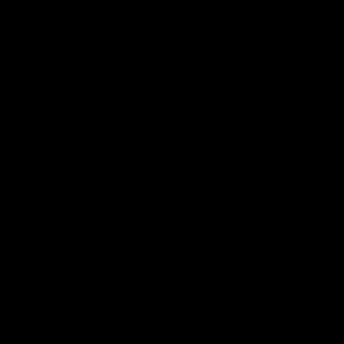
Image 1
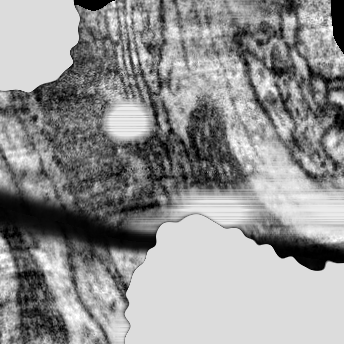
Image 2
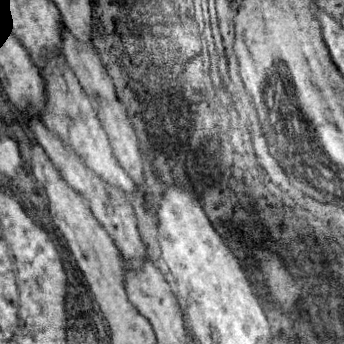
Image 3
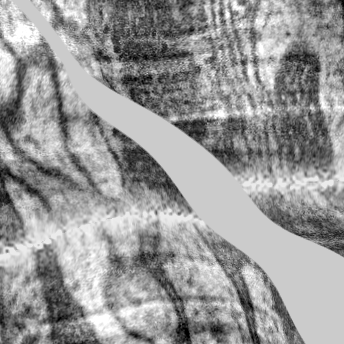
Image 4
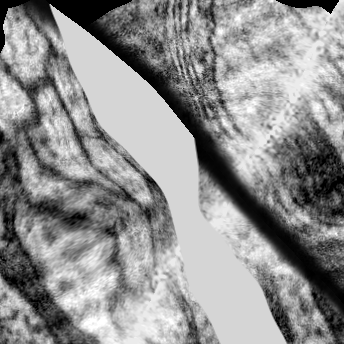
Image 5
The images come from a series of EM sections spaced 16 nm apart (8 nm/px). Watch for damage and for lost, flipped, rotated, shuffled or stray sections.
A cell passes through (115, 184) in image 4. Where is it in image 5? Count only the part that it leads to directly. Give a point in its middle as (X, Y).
(125, 174)

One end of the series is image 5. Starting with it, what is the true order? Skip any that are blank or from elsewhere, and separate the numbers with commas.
5, 4, 2, 3

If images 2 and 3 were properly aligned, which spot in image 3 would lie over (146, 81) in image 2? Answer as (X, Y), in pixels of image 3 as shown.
(222, 32)

